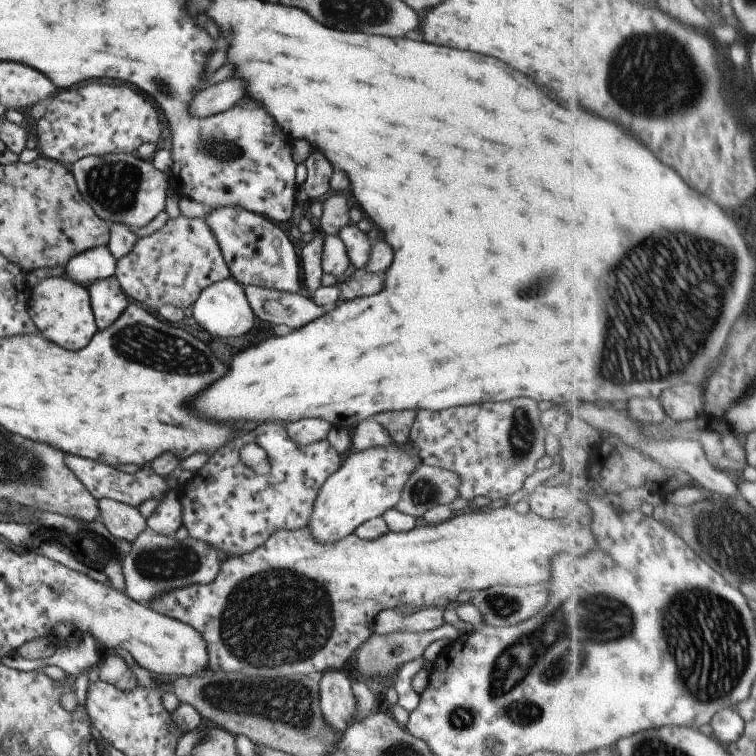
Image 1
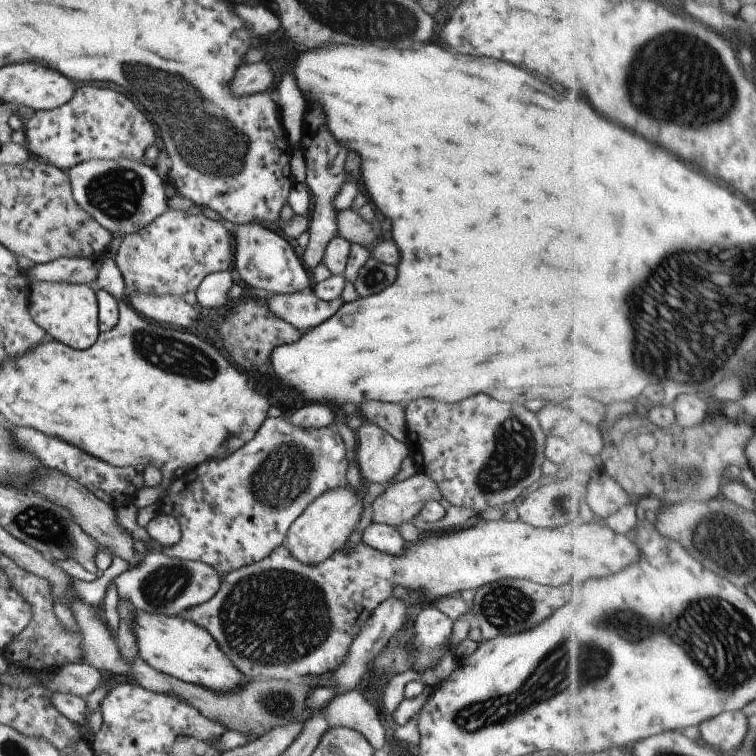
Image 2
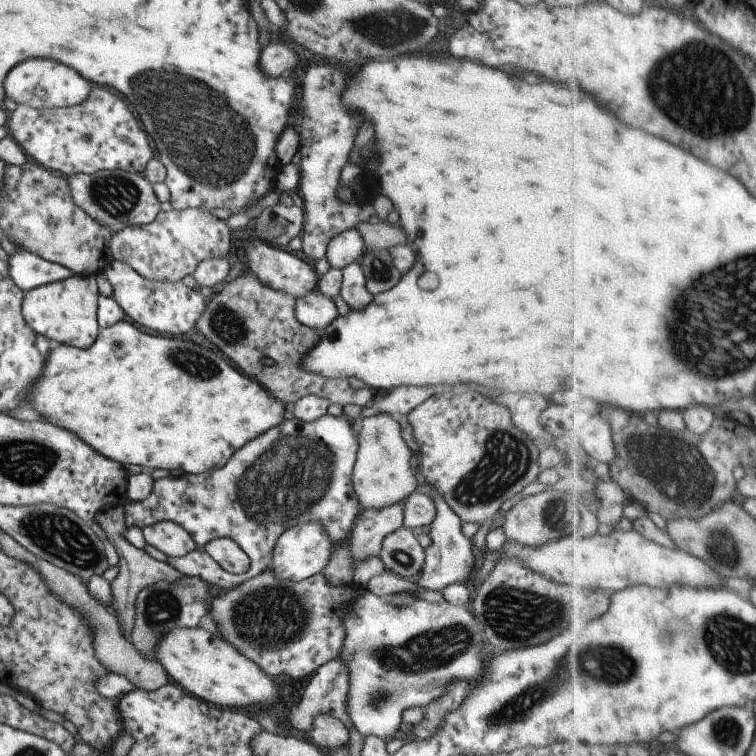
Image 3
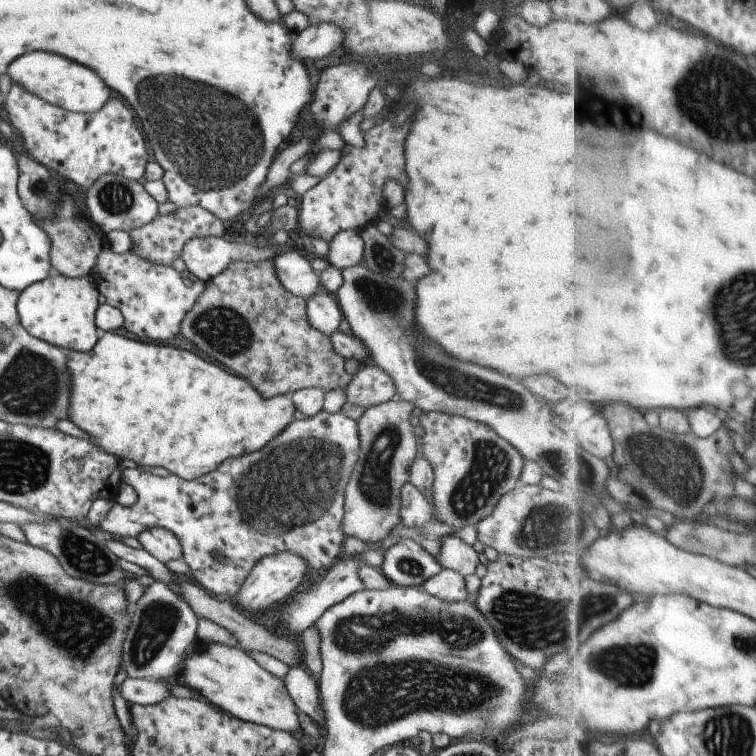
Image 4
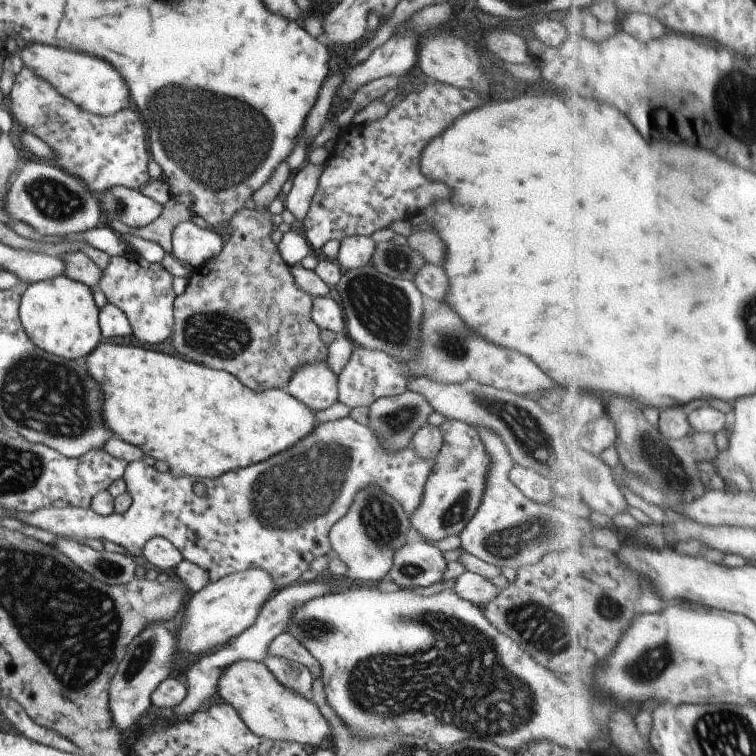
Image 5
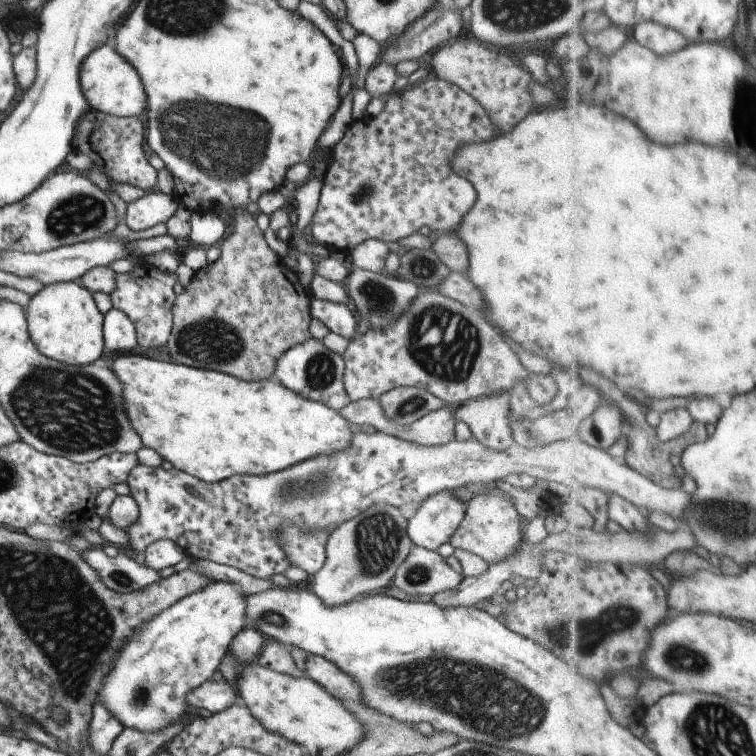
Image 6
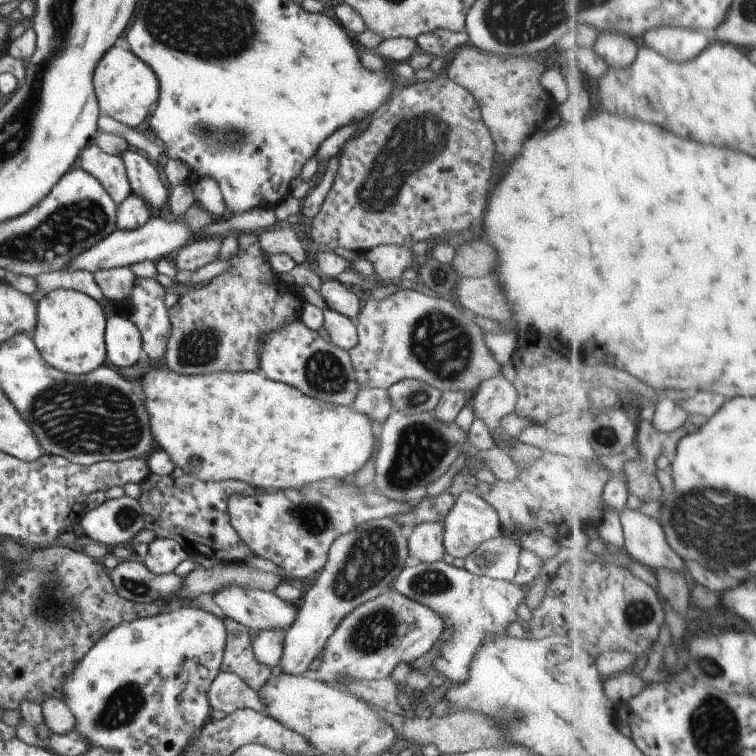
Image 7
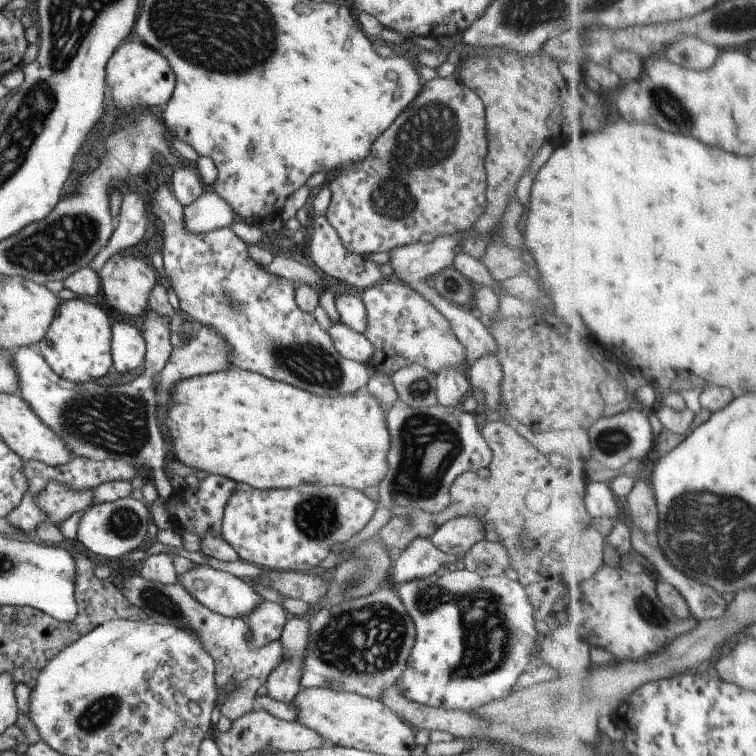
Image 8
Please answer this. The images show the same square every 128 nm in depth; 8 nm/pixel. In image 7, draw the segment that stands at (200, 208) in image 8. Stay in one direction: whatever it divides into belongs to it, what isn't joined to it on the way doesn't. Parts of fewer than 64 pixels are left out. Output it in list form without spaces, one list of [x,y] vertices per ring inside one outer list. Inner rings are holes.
[[[155,214],[146,223],[143,223],[136,229],[123,230],[115,228],[97,244],[71,258],[68,262],[68,268],[65,267],[59,271],[87,271],[94,273],[98,270],[113,267],[127,267],[136,262],[143,262],[143,260],[155,262],[157,259],[171,254],[173,250],[177,250],[187,238],[195,238],[195,236],[196,232],[189,232],[183,224],[165,222],[162,215]]]

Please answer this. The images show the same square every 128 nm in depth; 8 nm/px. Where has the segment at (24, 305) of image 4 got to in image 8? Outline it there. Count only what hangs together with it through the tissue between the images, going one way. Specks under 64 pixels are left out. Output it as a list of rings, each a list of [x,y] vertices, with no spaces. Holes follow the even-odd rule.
[[[81,297],[63,299],[53,311],[45,334],[37,344],[49,368],[61,378],[82,383],[101,378],[111,366],[110,323],[99,305]]]

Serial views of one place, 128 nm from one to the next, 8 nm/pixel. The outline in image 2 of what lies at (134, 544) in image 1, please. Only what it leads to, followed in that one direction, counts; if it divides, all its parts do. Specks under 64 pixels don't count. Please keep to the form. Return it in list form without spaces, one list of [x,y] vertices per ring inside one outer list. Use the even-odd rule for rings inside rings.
[[[157,548],[147,551],[132,567],[115,577],[117,596],[135,609],[148,613],[161,613],[177,617],[182,612],[196,604],[209,600],[220,585],[218,572],[201,561],[181,560],[169,558]]]

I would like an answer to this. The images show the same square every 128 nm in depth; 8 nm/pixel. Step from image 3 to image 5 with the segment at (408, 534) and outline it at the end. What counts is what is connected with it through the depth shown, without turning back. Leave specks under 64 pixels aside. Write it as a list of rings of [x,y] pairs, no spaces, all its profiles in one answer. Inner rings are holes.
[[[421,540],[404,542],[392,554],[392,563],[387,574],[399,588],[417,588],[441,582],[446,562],[440,551]]]

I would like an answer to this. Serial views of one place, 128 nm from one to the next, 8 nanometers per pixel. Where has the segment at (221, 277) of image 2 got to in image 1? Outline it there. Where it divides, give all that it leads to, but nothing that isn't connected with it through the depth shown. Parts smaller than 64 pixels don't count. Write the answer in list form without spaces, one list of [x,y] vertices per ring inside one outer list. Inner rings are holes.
[[[231,276],[201,290],[192,306],[192,318],[197,322],[197,326],[201,330],[205,330],[207,334],[217,336],[217,338],[237,338],[237,336],[243,336],[255,324],[255,320],[253,320],[254,314],[244,295],[244,285],[239,284]]]

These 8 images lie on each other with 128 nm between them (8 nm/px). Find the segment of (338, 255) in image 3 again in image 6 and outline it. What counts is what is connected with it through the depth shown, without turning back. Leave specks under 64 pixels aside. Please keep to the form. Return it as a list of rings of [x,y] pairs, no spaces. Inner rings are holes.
[[[367,239],[356,244],[356,247],[353,247],[346,254],[350,259],[350,267],[381,273],[385,272],[383,264],[387,252],[383,241]]]

